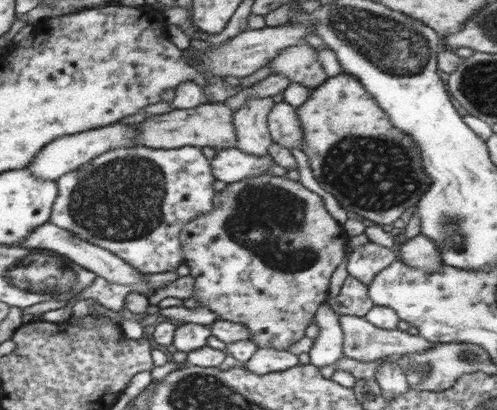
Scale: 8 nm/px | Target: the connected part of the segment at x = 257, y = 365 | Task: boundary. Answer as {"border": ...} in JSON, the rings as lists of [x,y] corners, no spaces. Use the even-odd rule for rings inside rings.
{"border":[[[269,347],[257,349],[249,360],[241,364],[252,373],[263,375],[268,372],[285,370],[299,364],[297,355],[287,350],[277,350]]]}

